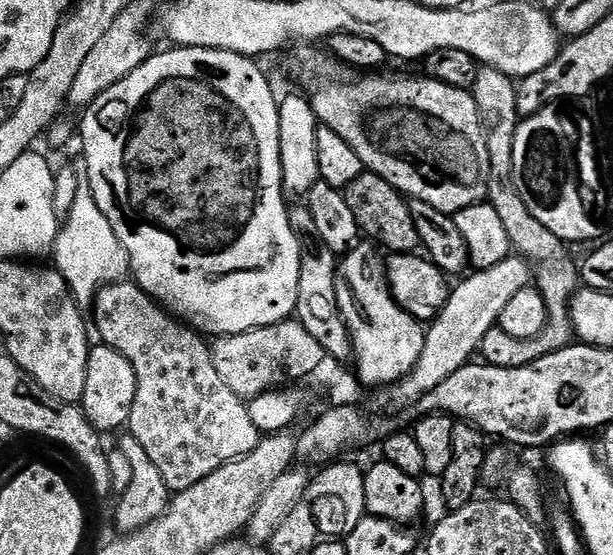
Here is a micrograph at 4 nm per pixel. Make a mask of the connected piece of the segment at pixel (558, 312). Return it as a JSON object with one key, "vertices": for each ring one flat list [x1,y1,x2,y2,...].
{"vertices":[[484,66,477,69,476,79,470,93,472,99,478,104,480,120,485,130,488,131,492,183,488,189,487,201,492,203,493,208,498,212,498,217,502,219,502,225,506,228,506,236,510,236,515,253,534,267,534,285,546,300,548,319,542,332,538,332,538,336,533,338,515,338,499,328,486,332,486,336,482,336,478,354,488,366,494,368,522,368,526,364,534,364,534,360,550,352,558,352,562,348,573,345,574,342,570,303,572,295,578,289,577,263,575,266,571,256,564,252,565,247,560,238,554,236,550,228,538,224,534,216,530,216,530,208,526,208,526,204,520,199,512,183,514,136,517,126,522,121,518,112,516,87,517,83,507,74,498,72,492,66]]}

